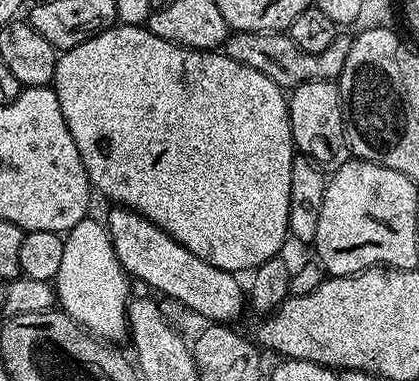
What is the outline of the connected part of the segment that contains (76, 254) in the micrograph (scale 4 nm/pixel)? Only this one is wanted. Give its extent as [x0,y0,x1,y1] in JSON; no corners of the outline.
[54,216,130,344]

